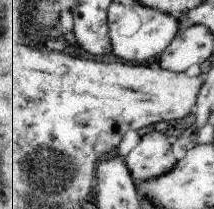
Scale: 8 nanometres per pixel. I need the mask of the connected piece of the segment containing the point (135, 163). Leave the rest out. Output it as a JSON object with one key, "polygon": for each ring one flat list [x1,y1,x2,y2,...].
{"polygon":[[151,130,141,134,137,146,125,158,132,177,146,183,165,176,176,167,177,146,166,140,166,136]]}

